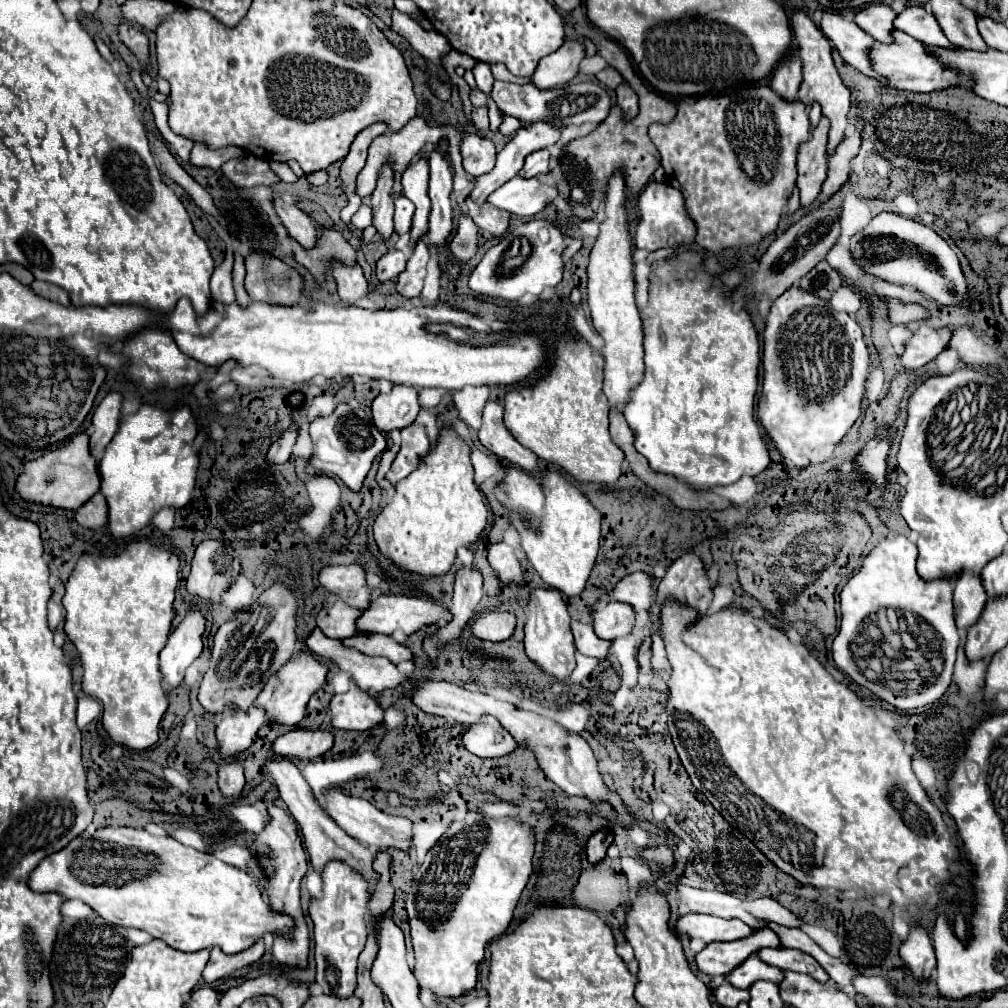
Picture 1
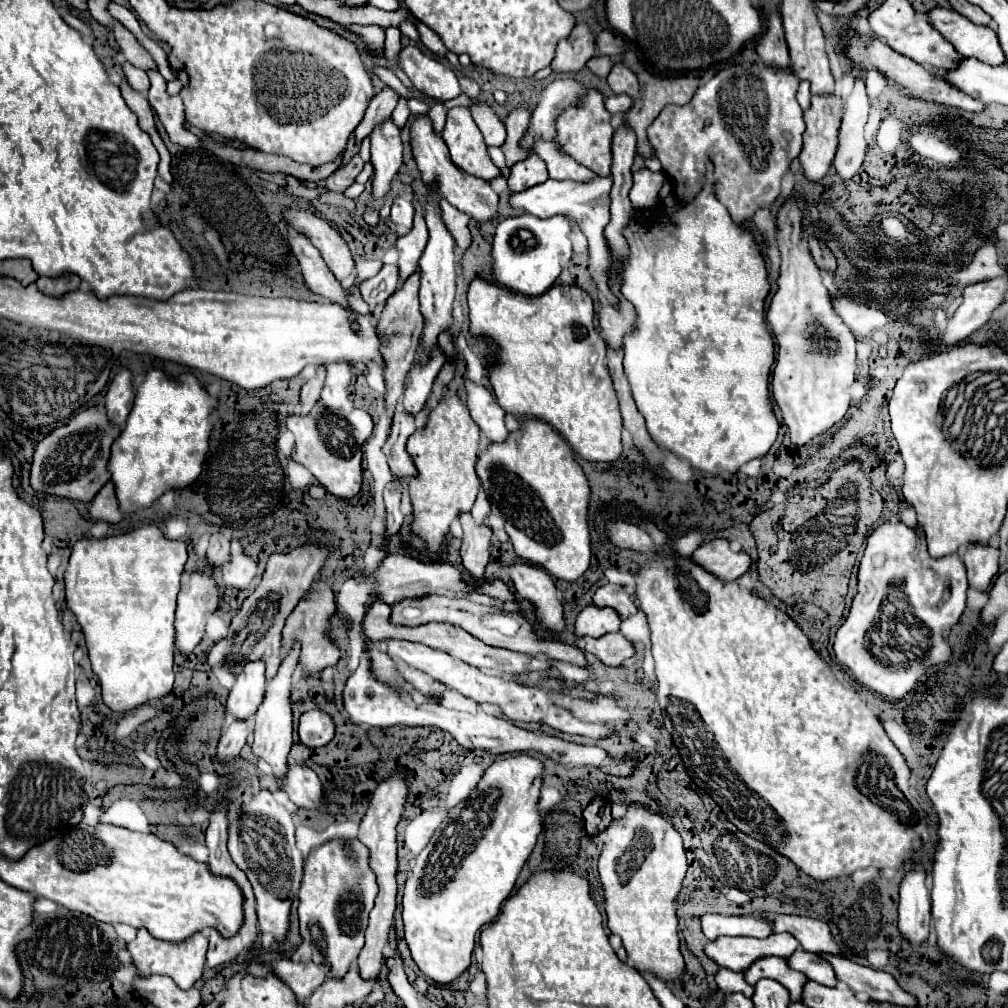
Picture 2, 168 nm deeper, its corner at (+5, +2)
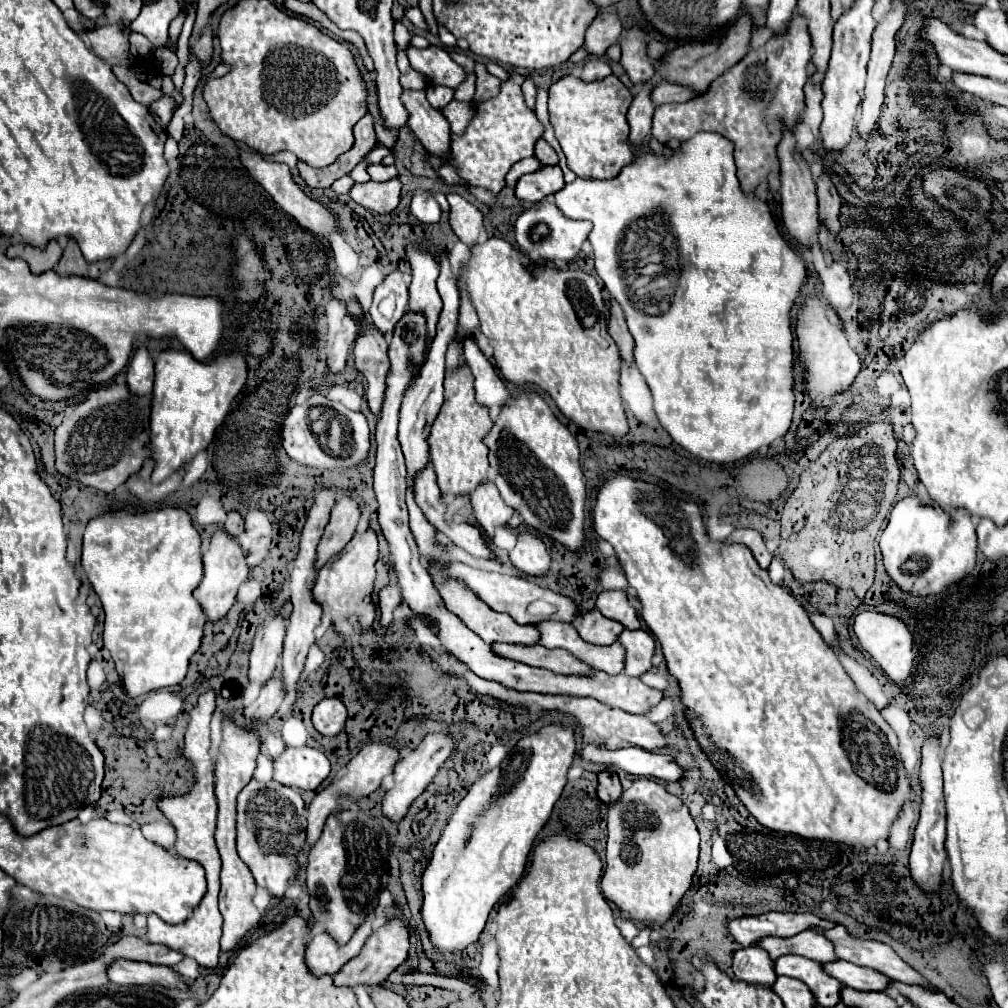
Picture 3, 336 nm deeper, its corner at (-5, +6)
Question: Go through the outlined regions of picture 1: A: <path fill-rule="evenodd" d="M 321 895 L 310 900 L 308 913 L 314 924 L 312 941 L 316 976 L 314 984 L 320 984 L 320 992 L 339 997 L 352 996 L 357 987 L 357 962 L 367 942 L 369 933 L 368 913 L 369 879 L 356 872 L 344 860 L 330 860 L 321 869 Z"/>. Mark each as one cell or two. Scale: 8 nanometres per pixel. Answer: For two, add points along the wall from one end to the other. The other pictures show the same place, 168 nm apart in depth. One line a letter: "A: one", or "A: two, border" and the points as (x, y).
A: one

